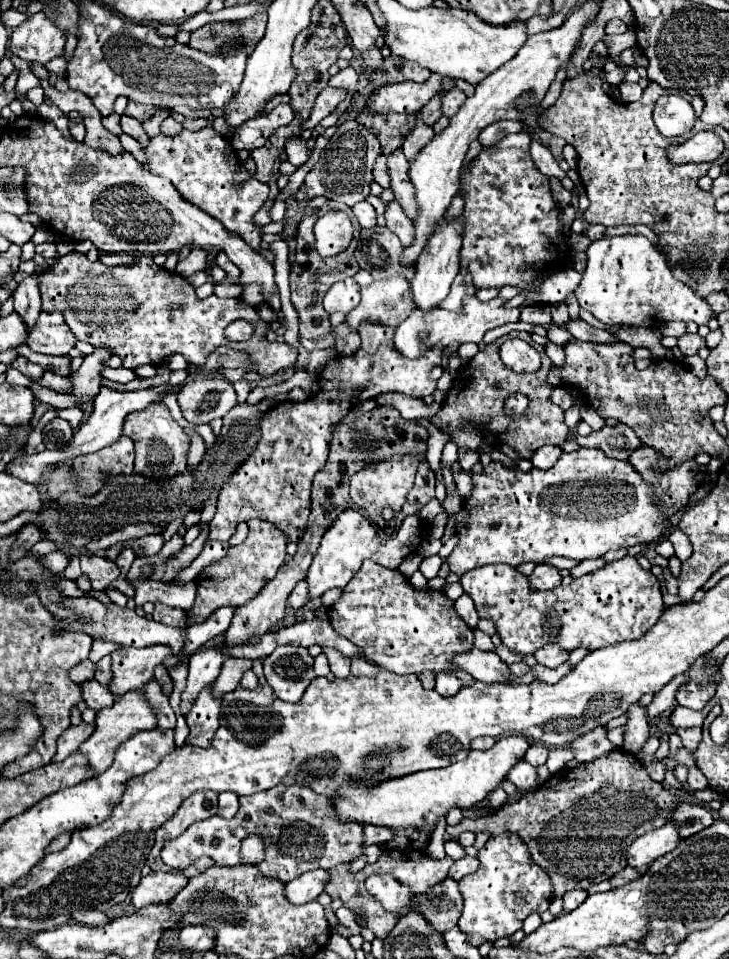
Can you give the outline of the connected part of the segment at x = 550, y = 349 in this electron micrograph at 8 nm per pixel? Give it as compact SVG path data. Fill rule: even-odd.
M548 341L548 343L544 345L544 351L546 351L546 355L550 357L550 361L552 361L552 363L556 363L556 365L564 363L564 349L562 349L560 345L556 345L556 343Z

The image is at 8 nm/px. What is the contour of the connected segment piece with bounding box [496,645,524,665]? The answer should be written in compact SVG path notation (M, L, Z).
M504 645L496 647L496 653L498 653L498 657L500 657L504 663L508 663L508 665L512 665L512 663L517 663L524 659L522 655L518 655L516 651L510 651L510 649L504 647Z

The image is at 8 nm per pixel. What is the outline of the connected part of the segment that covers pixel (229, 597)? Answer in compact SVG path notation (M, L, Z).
M250 519L248 525L250 525L250 533L248 533L246 541L236 547L230 547L224 559L210 563L208 567L204 567L198 573L198 579L194 579L196 601L194 601L194 607L190 611L186 611L188 627L206 621L212 611L216 611L224 605L240 607L240 605L248 603L250 599L254 599L254 595L258 595L264 581L274 579L276 571L282 567L282 563L286 559L284 533L280 529L276 529L272 523L262 521L262 519Z

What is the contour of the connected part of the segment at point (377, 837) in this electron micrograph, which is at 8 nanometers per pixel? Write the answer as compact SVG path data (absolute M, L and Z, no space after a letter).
M364 825L364 845L384 845L394 839L394 831L388 827L374 827L374 825Z

